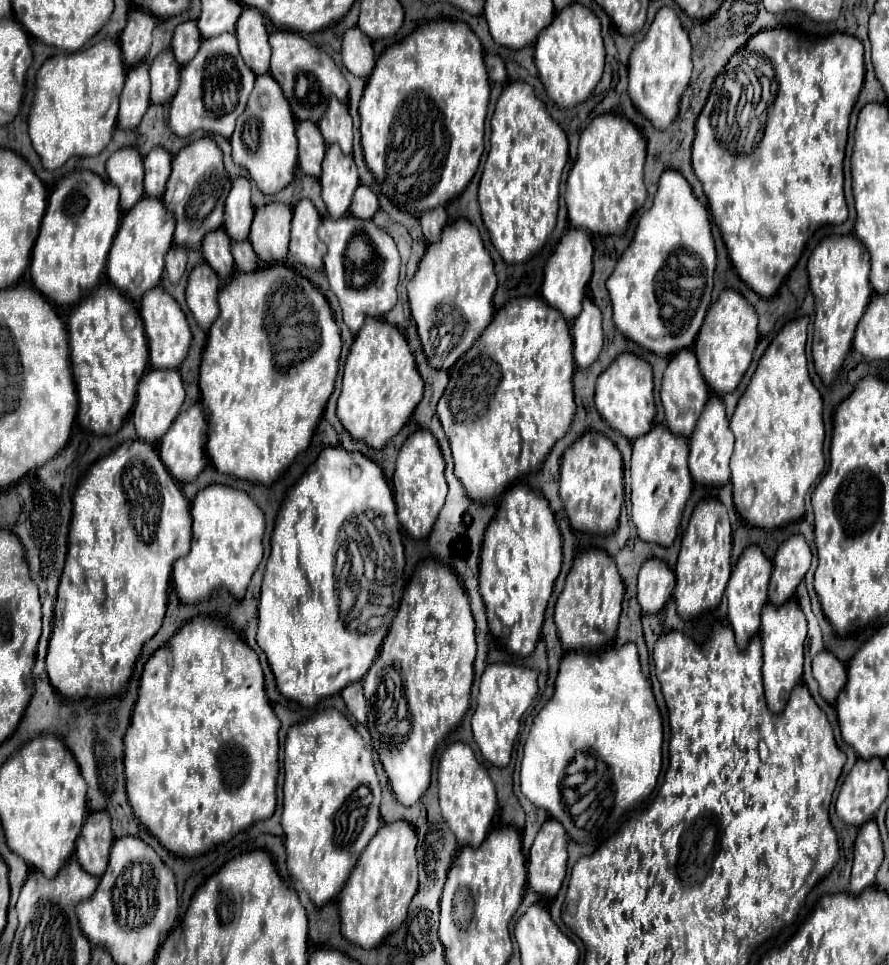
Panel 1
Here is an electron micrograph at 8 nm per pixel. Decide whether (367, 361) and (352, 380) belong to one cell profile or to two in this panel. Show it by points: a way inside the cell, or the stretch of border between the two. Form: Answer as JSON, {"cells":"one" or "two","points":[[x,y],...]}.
{"cells":"one","points":[[352,364]]}

